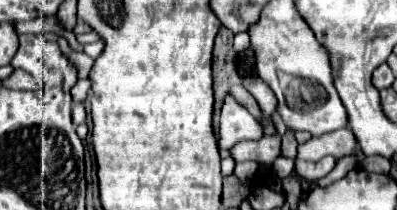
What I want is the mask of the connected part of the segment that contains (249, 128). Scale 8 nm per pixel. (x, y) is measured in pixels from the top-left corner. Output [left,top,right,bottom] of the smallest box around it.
[218,97,262,149]

